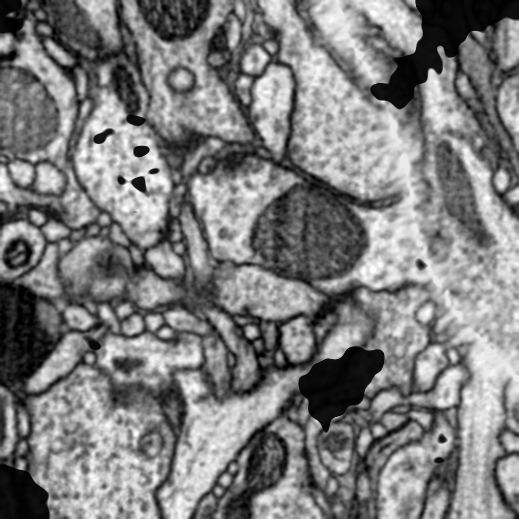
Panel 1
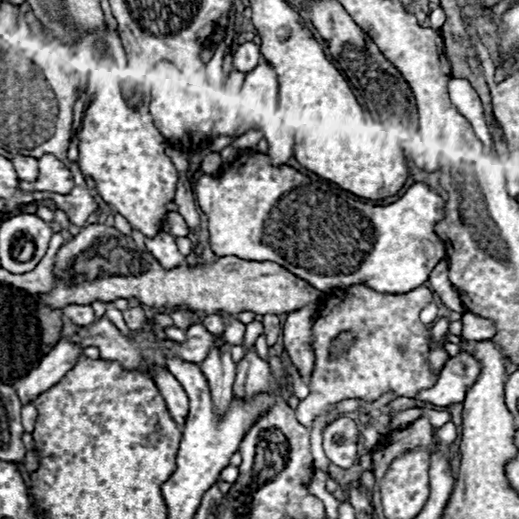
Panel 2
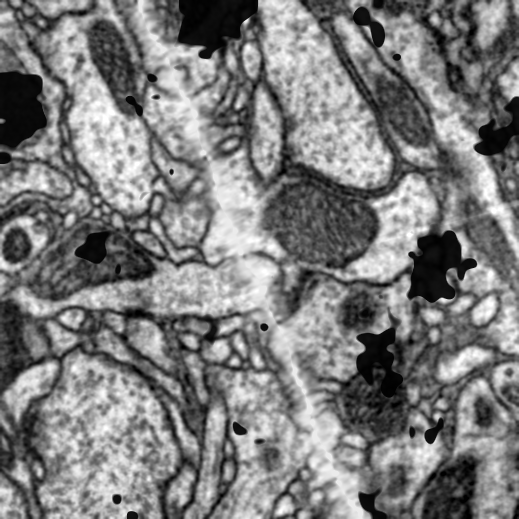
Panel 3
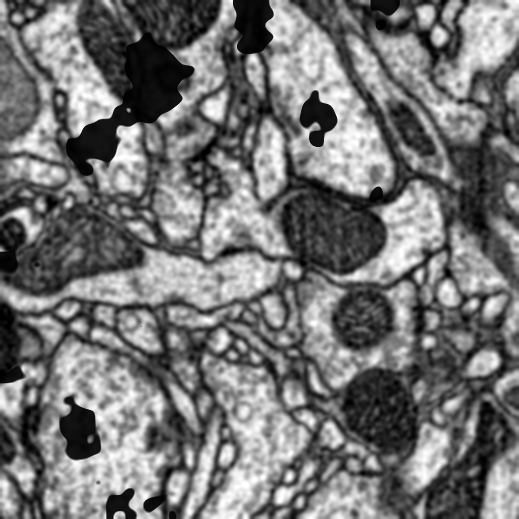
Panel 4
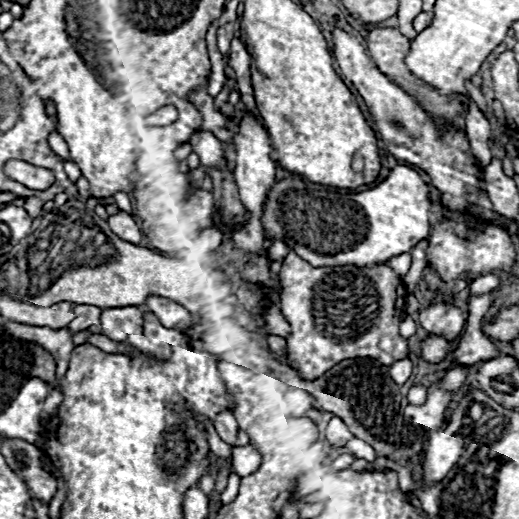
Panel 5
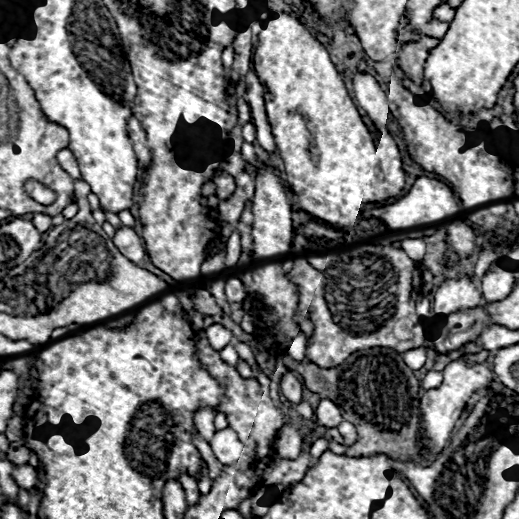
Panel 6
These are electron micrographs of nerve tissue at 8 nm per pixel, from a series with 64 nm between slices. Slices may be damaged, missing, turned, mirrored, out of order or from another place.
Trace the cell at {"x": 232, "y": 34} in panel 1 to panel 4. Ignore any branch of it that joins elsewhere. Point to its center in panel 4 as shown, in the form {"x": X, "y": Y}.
{"x": 214, "y": 108}

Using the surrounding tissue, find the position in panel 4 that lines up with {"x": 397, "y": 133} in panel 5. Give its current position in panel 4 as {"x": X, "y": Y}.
{"x": 414, "y": 145}

